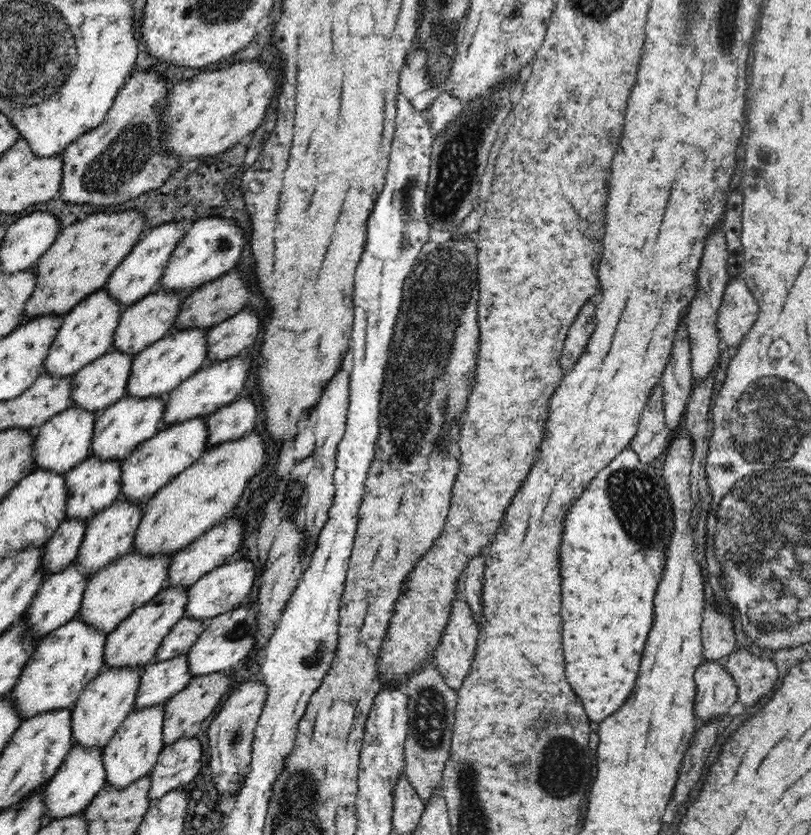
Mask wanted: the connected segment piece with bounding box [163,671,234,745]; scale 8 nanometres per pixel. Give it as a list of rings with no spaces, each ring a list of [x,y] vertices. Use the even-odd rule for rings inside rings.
[[[222,671],[196,675],[184,690],[169,698],[166,702],[166,714],[164,714],[166,715],[163,726],[164,744],[172,744],[185,734],[195,731],[201,722],[204,722],[210,714],[214,714],[220,708],[222,698],[230,692],[232,682],[234,682],[234,678]]]

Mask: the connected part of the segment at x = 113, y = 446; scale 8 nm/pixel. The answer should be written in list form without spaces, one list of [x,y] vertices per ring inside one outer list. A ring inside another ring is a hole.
[[[168,395],[135,398],[124,396],[116,404],[101,411],[96,418],[95,440],[91,452],[104,459],[120,459],[131,453],[138,445],[152,438],[159,432],[164,422],[164,412],[167,409]]]

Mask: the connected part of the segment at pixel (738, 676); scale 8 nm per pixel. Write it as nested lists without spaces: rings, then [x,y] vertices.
[[[736,649],[723,663],[736,685],[737,701],[744,708],[754,708],[762,698],[768,699],[772,695],[778,678],[778,670],[772,661],[762,661],[757,654]]]

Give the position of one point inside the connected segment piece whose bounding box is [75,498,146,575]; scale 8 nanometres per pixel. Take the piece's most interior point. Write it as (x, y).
(110, 534)

